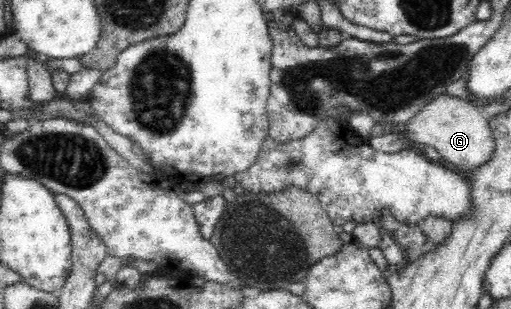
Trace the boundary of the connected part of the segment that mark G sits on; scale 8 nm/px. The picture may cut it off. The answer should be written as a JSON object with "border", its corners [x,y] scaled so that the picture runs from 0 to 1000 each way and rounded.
{"border":[[[873,301],[851,307],[791,405],[804,469],[836,466],[851,479],[871,537],[894,557],[920,557],[932,537],[943,537],[967,498],[967,443],[957,385],[945,356],[900,314],[885,317]]]}

